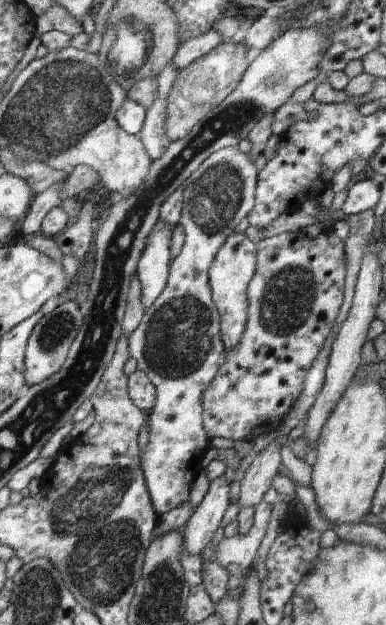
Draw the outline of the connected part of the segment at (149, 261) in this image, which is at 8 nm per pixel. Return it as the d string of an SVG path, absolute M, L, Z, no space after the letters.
M163 220L157 222L153 232L147 238L147 248L139 260L139 280L143 282L143 304L149 310L155 300L165 292L171 274L171 240L177 224L167 224Z

